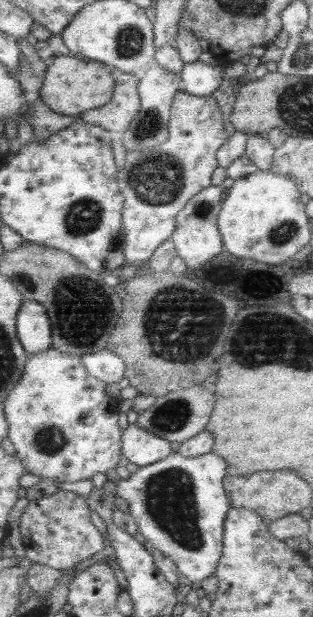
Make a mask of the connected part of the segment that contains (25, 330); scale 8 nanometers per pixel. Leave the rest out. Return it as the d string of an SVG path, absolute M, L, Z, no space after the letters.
M25 299L17 317L17 334L27 352L42 352L52 346L52 322L45 306Z

